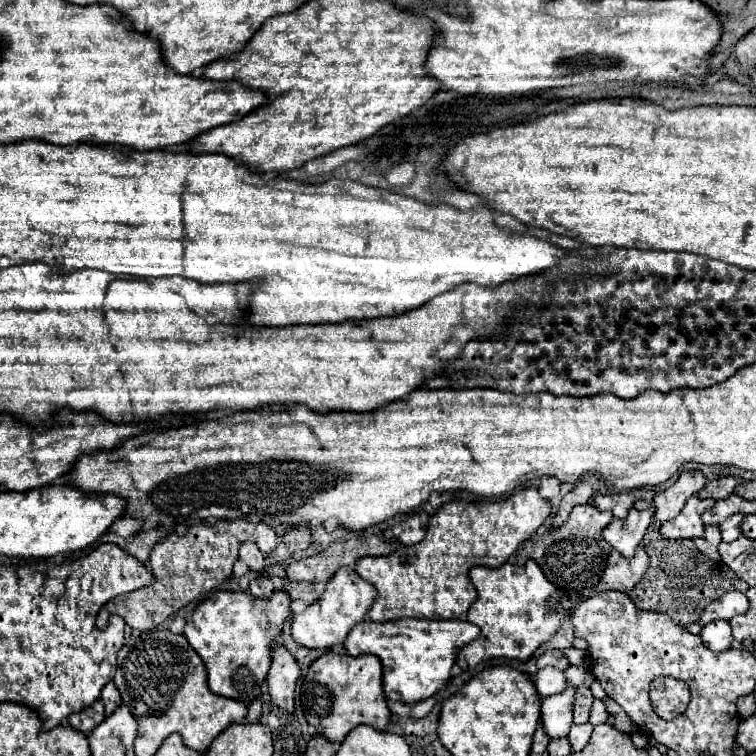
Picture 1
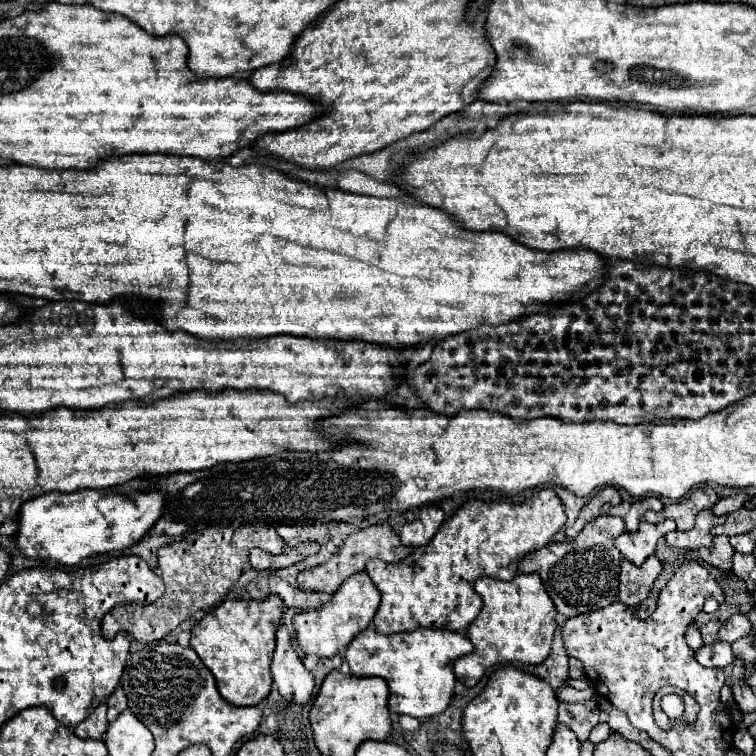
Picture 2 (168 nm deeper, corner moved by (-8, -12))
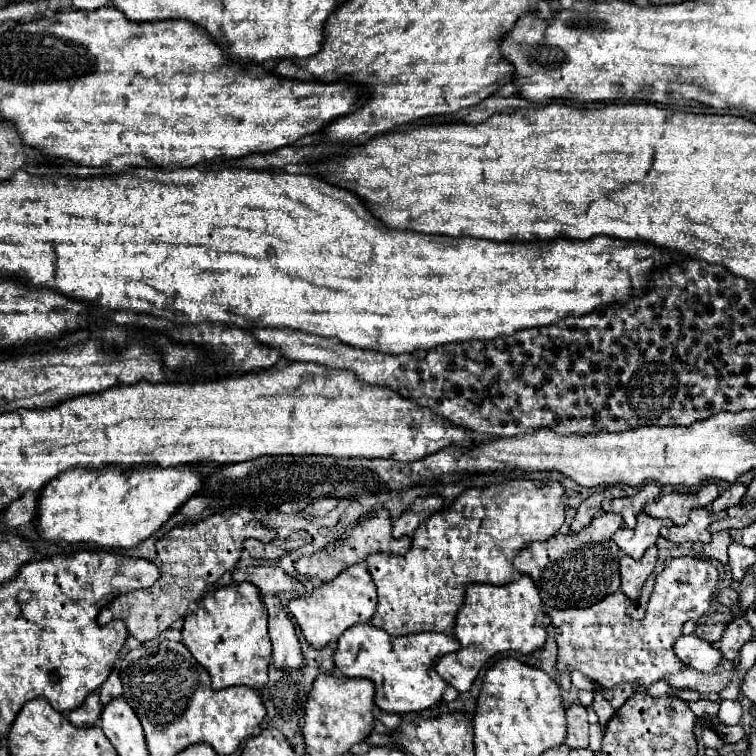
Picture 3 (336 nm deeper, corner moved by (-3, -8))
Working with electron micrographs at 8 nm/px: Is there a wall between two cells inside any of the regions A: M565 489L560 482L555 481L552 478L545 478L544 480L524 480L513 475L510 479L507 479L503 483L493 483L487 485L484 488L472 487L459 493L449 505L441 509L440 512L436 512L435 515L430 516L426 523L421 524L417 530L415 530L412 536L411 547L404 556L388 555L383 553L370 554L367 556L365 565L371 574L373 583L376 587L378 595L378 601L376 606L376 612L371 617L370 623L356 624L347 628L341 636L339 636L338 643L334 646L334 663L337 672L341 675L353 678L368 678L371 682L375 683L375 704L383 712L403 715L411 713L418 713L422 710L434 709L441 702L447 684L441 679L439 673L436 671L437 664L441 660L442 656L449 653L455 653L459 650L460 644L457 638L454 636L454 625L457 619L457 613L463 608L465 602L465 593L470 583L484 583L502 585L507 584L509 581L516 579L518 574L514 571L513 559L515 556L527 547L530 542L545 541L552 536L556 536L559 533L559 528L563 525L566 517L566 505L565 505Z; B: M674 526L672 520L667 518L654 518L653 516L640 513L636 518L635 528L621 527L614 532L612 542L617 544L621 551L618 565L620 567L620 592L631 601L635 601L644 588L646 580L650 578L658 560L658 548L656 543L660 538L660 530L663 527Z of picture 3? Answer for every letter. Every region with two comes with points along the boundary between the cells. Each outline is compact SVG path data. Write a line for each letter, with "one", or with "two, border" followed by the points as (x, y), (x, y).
A: two, border (370, 623), (392, 635), (429, 630), (453, 635)
B: two, border (655, 545), (651, 545), (639, 559), (634, 559), (627, 554), (621, 554)

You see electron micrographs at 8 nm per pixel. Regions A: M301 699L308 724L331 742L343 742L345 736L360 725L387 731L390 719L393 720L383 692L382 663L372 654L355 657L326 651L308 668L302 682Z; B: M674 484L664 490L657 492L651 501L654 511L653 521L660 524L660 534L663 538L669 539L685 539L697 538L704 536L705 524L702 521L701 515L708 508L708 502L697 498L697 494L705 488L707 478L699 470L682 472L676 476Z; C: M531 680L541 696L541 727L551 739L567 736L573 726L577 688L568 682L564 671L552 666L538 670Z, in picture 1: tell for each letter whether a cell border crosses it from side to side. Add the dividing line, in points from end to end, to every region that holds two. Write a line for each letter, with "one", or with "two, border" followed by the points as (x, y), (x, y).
A: one
B: two, border (696, 495), (693, 494), (673, 517), (660, 524)
C: two, border (569, 683), (558, 693), (541, 699)

